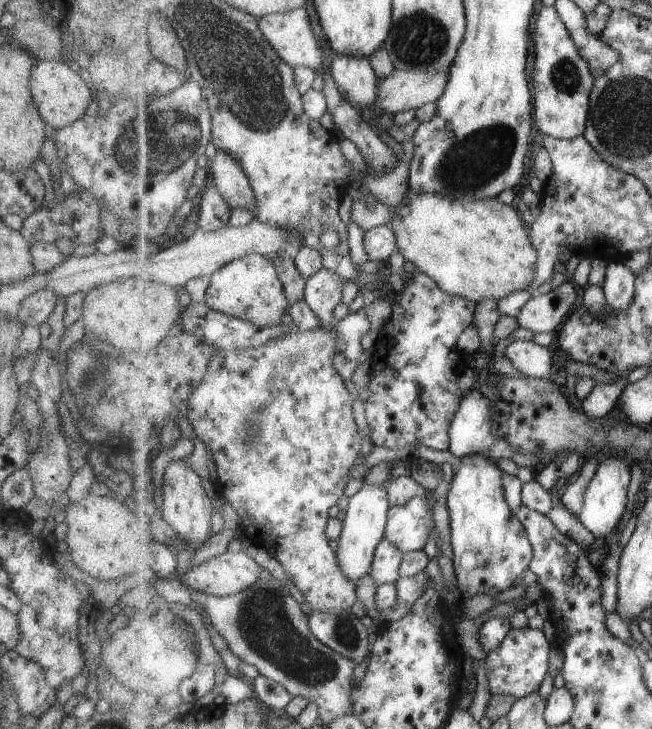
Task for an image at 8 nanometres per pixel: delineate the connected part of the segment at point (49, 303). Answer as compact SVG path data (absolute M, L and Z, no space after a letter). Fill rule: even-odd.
M38 290L33 294L29 294L21 300L21 306L19 306L19 312L17 312L21 324L25 324L25 327L39 327L47 316L52 313L57 301L58 298L49 290Z

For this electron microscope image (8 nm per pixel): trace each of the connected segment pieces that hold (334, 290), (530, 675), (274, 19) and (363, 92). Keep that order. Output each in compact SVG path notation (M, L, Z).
M323 267L308 278L305 296L307 304L321 317L322 326L333 328L335 308L341 304L345 278L338 272Z
M529 626L512 628L507 638L499 644L499 648L495 648L485 657L489 690L493 695L511 695L518 699L537 692L549 674L552 649L542 629Z
M302 6L293 12L284 12L270 14L261 17L259 20L259 28L265 35L265 38L271 42L271 46L277 50L277 54L293 68L309 67L319 70L319 66L325 60L325 50L313 30L313 24L309 20L309 10Z
M338 54L329 65L343 95L356 109L372 108L378 92L378 76L369 58Z

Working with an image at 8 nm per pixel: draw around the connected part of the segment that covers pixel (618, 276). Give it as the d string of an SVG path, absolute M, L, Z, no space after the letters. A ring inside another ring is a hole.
M621 261L608 263L603 286L613 310L627 310L635 302L636 277Z

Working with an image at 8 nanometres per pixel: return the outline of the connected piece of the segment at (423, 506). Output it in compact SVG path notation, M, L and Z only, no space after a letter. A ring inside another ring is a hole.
M428 491L420 493L405 506L389 508L389 520L384 538L395 544L403 554L419 551L427 544L435 520L429 506Z

